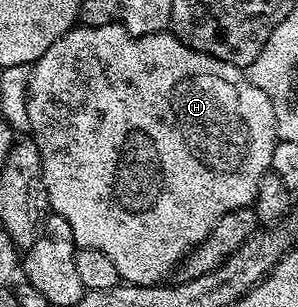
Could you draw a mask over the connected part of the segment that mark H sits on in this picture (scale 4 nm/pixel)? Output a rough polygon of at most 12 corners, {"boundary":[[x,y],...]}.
{"boundary":[[71,28],[30,65],[47,202],[155,286],[254,205],[244,69]]}

